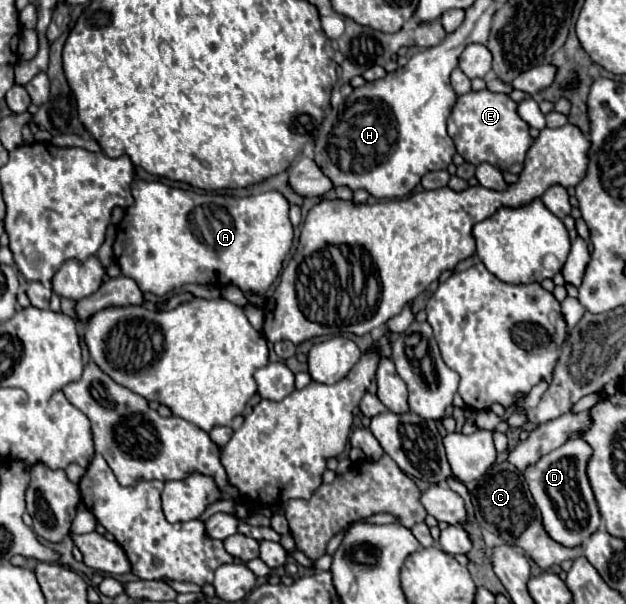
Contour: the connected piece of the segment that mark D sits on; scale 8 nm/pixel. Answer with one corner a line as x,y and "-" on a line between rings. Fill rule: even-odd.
577,438
565,442
557,450
551,450
549,454
543,454
523,472
529,490
541,510
545,530
563,546
581,546
595,530
601,528
601,514
587,478
589,458
591,446
587,446
583,438

